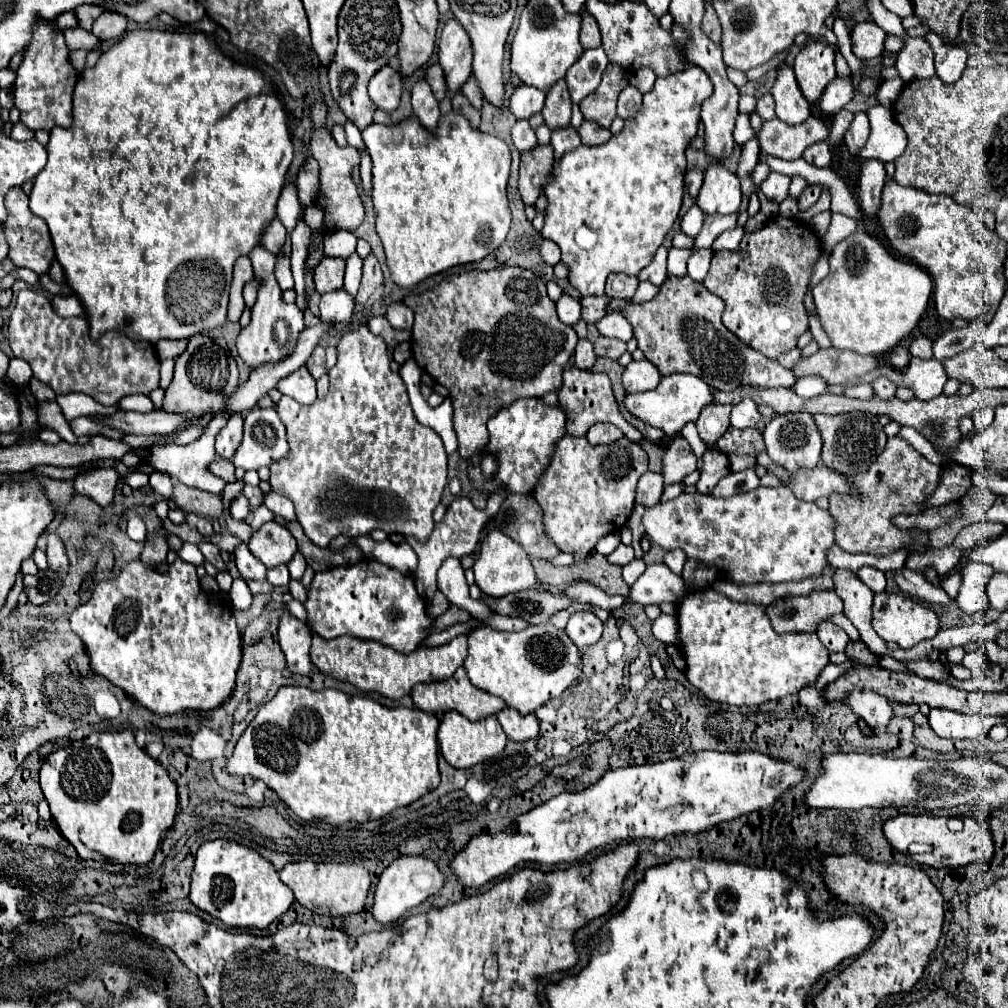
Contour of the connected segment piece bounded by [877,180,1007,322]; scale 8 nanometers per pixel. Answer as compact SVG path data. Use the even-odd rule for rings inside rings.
M889 180L883 188L883 206L877 214L881 220L881 226L891 240L893 248L907 256L909 260L917 262L921 268L927 270L931 280L935 280L935 308L937 314L945 320L951 318L963 318L971 320L973 316L989 316L987 322L991 322L999 302L1001 302L1001 288L1005 286L1005 278L1001 276L1003 262L1007 260L1005 254L1005 242L985 228L985 224L975 216L975 212L969 206L957 204L953 198L945 194L927 194L919 188L905 188L897 182Z

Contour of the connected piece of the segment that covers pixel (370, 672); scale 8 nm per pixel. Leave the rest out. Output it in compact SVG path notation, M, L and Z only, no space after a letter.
M311 634L309 656L313 666L317 666L327 676L351 682L361 692L377 692L387 698L399 700L401 696L407 696L417 682L437 682L453 676L453 672L465 662L463 658L467 656L467 644L465 636L457 636L443 646L419 648L413 654L401 654L373 640L359 640L353 636L321 640L317 634Z

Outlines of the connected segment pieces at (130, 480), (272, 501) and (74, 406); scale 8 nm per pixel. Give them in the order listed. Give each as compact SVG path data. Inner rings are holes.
M131 472L131 474L127 474L123 478L123 482L127 486L131 486L131 488L143 488L143 486L149 484L149 476L147 474L141 474L141 472Z
M267 492L263 500L265 500L265 506L269 510L273 510L277 516L283 516L285 520L295 520L297 518L293 502L287 496L281 496L277 492Z
M67 394L67 396L57 396L57 404L61 406L63 414L67 420L79 418L79 416L99 416L113 415L119 410L118 403L111 406L101 406L87 394Z

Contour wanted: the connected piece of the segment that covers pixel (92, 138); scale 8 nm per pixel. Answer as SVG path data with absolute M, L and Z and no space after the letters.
M129 30L117 44L99 56L93 68L79 74L73 92L73 124L69 128L55 126L45 148L47 166L35 178L29 196L29 208L49 226L57 260L65 270L67 284L85 306L93 338L101 336L101 332L117 328L133 340L181 340L197 332L207 332L209 328L215 328L227 320L233 264L239 256L247 256L253 246L259 246L263 228L275 218L277 198L293 160L287 112L271 82L267 82L255 66L225 56L219 46L201 32L189 34L179 30Z

